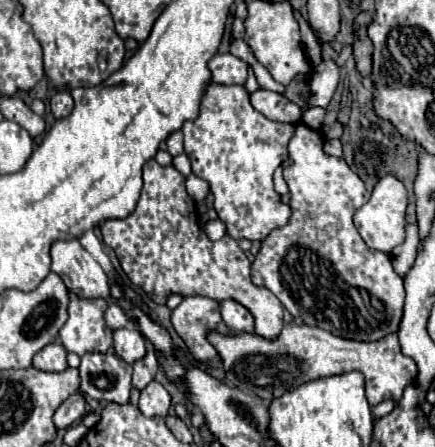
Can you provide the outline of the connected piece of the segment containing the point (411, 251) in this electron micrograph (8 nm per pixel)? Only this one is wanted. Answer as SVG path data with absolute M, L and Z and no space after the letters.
M407 224L407 238L403 244L391 250L391 262L395 272L405 278L407 272L411 270L415 256L417 256L417 246L419 246L419 236L417 236L417 224Z

